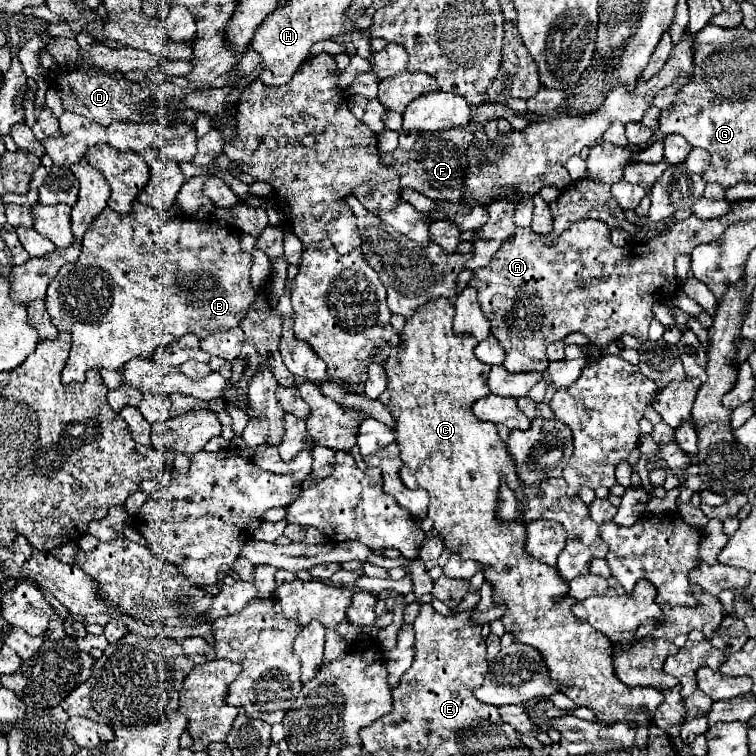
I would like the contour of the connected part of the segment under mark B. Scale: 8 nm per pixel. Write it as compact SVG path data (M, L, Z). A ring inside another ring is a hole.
M138 201L125 216L105 208L85 232L79 260L65 264L47 288L45 308L53 326L71 336L71 352L61 382L71 384L83 380L89 368L119 370L131 358L153 358L159 348L169 346L185 334L205 338L213 332L237 328L249 302L255 298L251 262L253 256L241 250L241 234L237 230L221 228L211 232L197 220L177 218L171 212L161 212Z

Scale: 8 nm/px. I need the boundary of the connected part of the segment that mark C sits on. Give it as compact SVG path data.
M438 298L417 308L413 318L407 320L401 332L401 344L393 348L389 360L383 364L389 384L387 392L391 394L391 412L397 420L395 436L401 446L401 480L407 488L423 488L429 492L427 516L435 522L435 530L445 542L445 548L459 554L461 560L473 560L483 566L485 580L493 586L493 598L497 604L507 606L501 622L507 632L521 644L529 644L543 656L549 678L557 680L559 692L569 696L575 706L591 708L597 716L597 722L609 726L615 722L627 722L631 728L637 728L635 743L638 748L645 750L648 730L645 726L651 724L651 716L655 708L663 702L663 694L653 688L629 688L621 684L613 672L613 646L605 636L597 634L589 624L579 622L571 614L571 606L577 602L569 598L569 584L561 580L559 572L525 552L525 524L523 522L503 522L497 520L497 500L501 478L515 492L517 502L523 502L523 486L515 474L515 460L507 448L507 444L499 438L495 424L481 422L473 416L473 404L479 398L489 396L487 386L487 364L475 358L477 340L473 336L455 336L453 334L453 312L455 306L452 300Z

